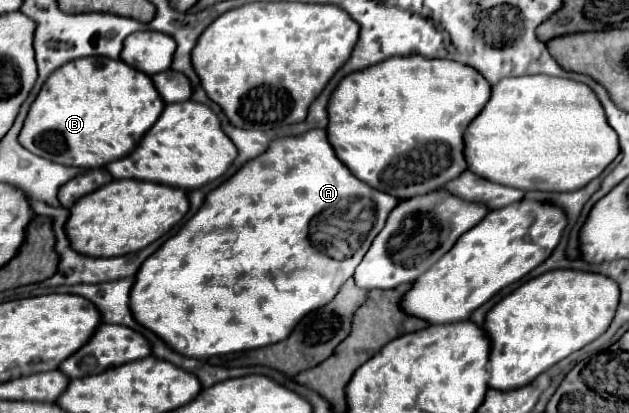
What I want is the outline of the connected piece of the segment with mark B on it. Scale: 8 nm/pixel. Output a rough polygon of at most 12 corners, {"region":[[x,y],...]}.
{"region":[[124,60],[44,82],[20,142],[78,168],[130,154],[164,110]]}

